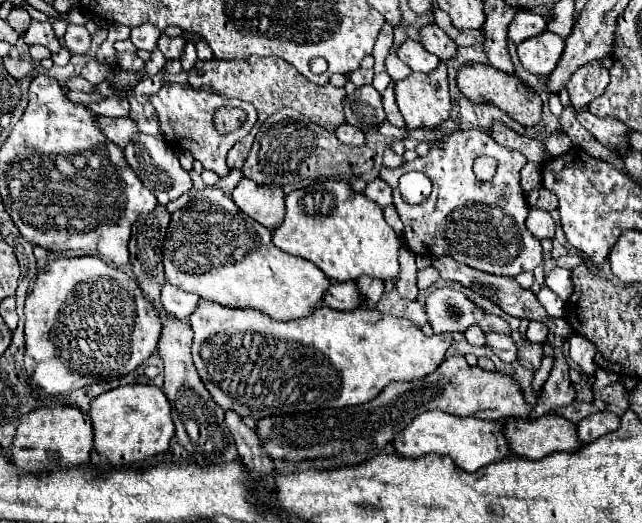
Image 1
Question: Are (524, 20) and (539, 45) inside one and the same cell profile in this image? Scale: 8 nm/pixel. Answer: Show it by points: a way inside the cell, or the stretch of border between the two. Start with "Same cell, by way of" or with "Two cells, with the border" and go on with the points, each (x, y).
Two cells, with the border (518, 44), (525, 42), (528, 38), (542, 34), (547, 29)

